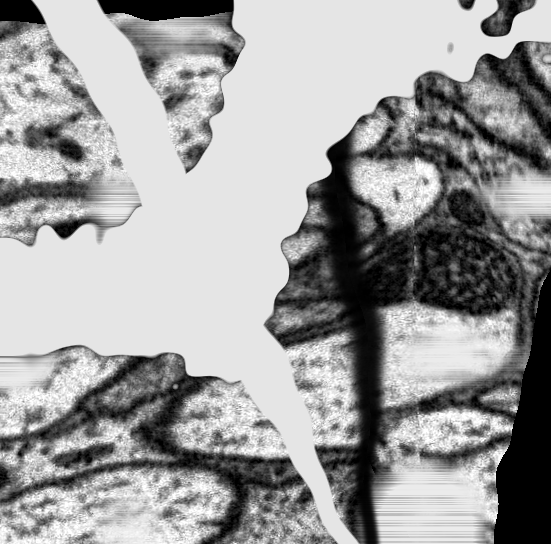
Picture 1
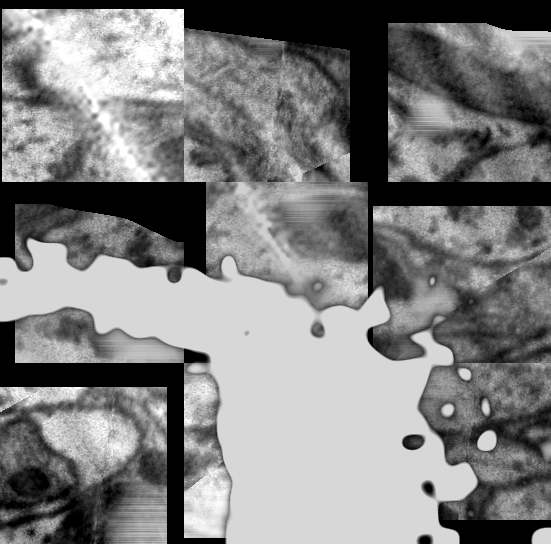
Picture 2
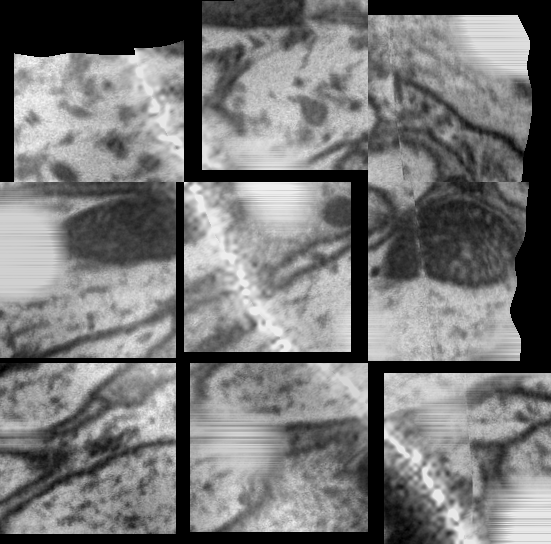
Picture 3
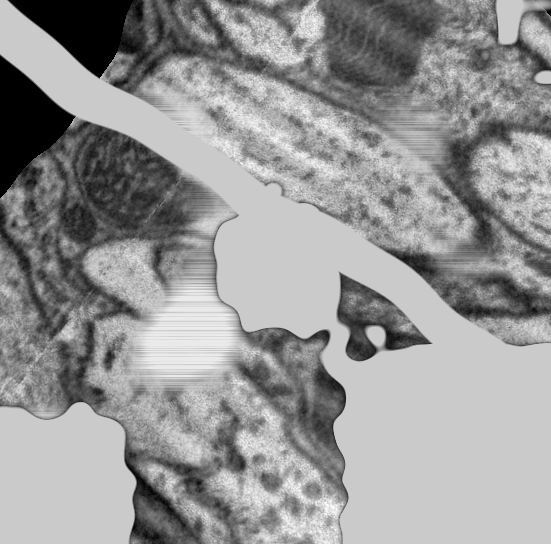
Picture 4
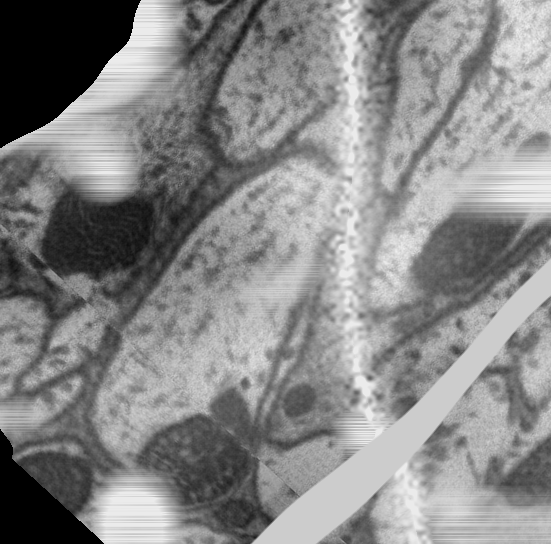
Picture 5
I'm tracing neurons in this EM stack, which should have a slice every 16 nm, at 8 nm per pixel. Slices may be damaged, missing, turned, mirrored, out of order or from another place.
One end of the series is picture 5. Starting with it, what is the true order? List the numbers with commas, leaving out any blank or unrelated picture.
5, 3, 2, 4, 1

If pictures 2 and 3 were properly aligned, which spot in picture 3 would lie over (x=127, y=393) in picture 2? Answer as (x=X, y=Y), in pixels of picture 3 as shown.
(x=411, y=126)

